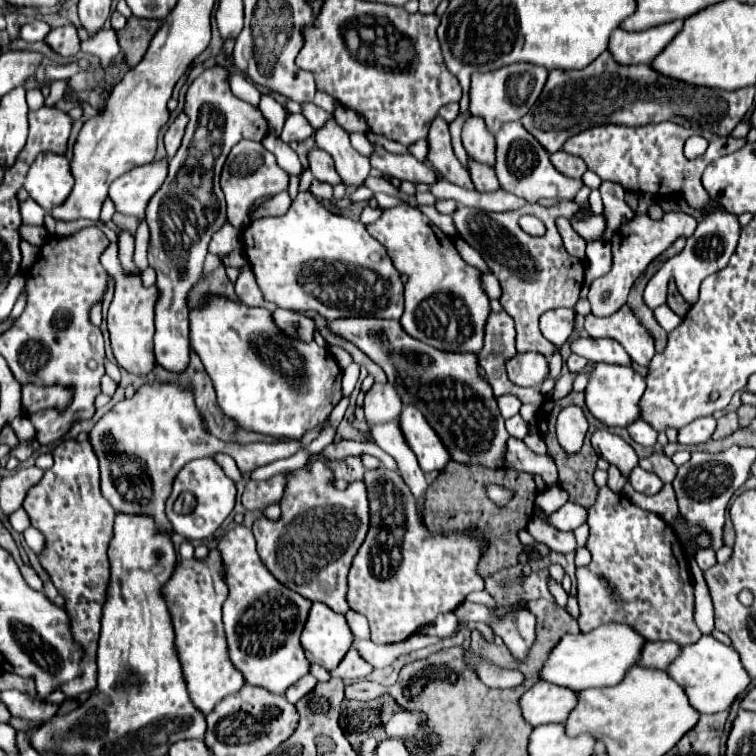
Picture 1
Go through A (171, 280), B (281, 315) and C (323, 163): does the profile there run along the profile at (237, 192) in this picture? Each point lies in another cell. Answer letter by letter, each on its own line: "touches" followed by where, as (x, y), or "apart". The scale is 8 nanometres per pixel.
A: touches (221, 172)
B: apart
C: apart

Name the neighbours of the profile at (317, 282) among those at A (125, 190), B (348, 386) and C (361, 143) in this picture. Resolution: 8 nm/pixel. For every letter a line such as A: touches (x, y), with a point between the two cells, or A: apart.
A: apart
B: apart
C: apart

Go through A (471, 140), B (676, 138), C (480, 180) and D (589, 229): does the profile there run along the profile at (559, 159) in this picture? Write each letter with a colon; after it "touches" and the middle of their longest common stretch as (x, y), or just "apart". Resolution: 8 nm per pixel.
A: apart
B: touches (576, 156)
C: apart
D: apart

